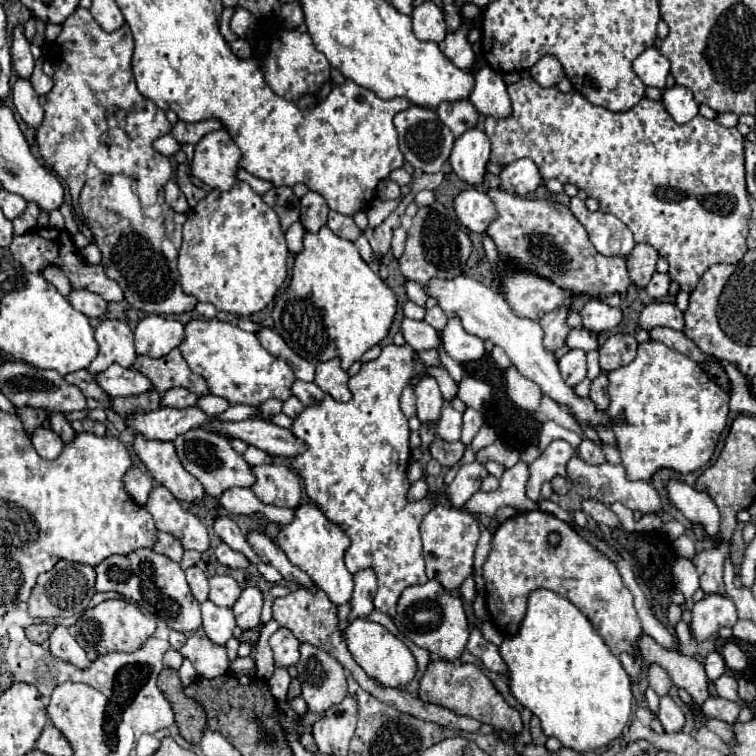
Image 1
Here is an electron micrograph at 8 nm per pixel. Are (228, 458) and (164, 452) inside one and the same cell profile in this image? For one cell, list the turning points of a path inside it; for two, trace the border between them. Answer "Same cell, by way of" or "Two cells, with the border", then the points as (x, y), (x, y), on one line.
Two cells, with the border (174, 442), (178, 459), (182, 462), (184, 469), (202, 483), (207, 494)

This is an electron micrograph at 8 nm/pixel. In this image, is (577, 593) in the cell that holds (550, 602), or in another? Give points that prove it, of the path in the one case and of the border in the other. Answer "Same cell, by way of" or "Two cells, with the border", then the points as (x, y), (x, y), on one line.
Two cells, with the border (518, 625), (523, 621), (523, 616), (526, 614), (527, 596), (530, 596), (530, 593), (535, 588), (545, 587), (572, 601), (590, 619), (595, 629)

